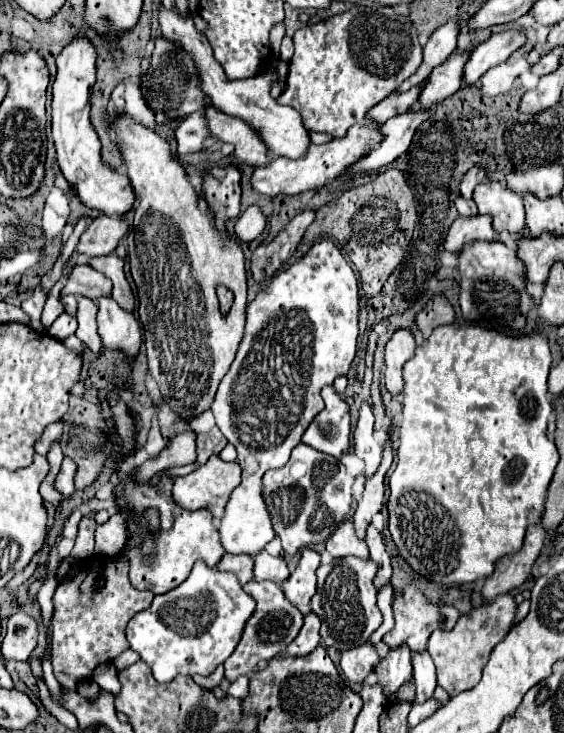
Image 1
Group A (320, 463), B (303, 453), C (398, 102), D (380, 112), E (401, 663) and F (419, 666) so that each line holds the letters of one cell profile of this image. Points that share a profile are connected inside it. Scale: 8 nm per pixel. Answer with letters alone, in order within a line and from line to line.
A B
C D
E
F

